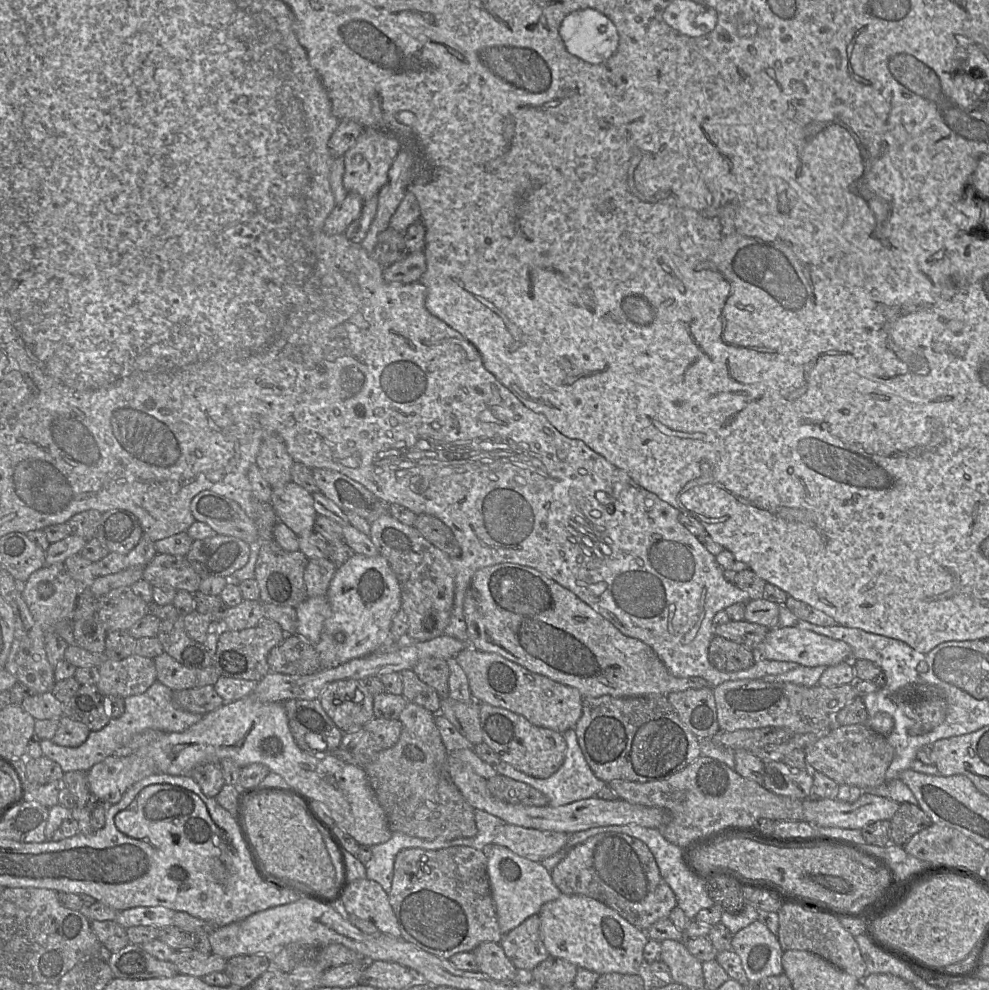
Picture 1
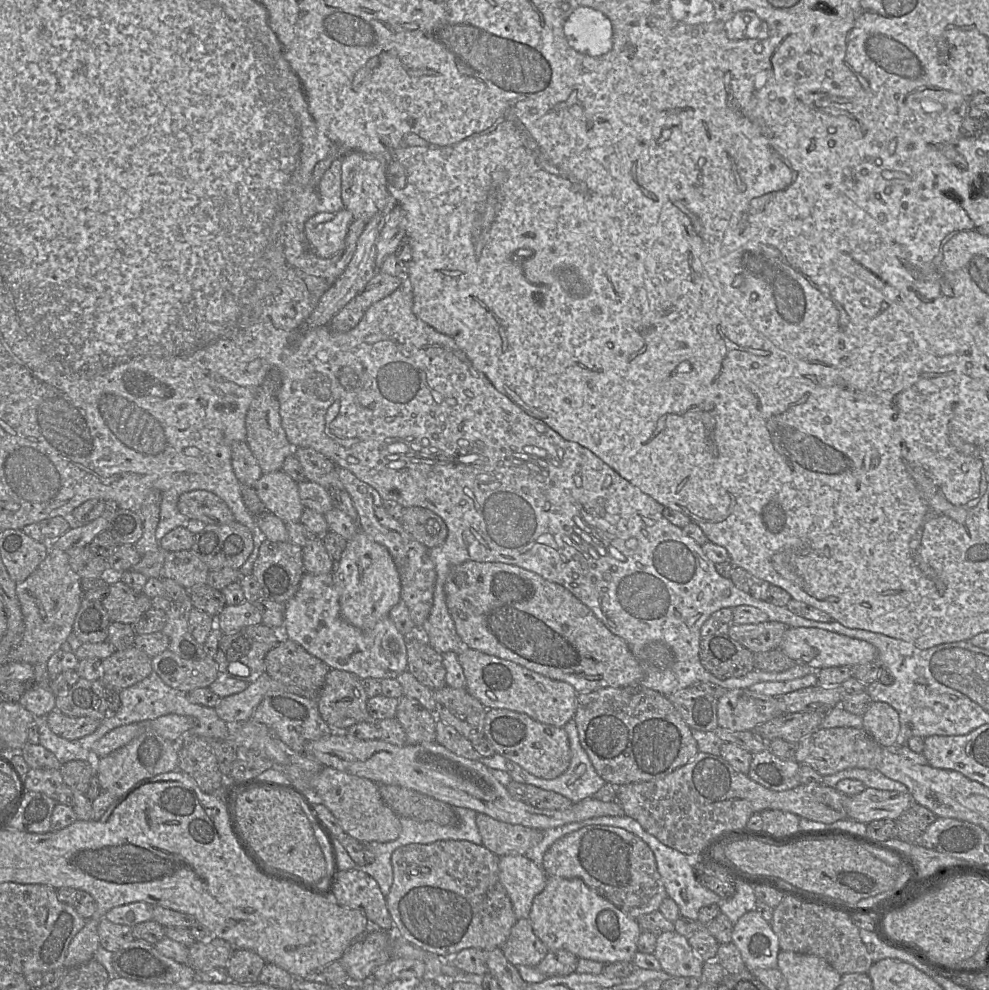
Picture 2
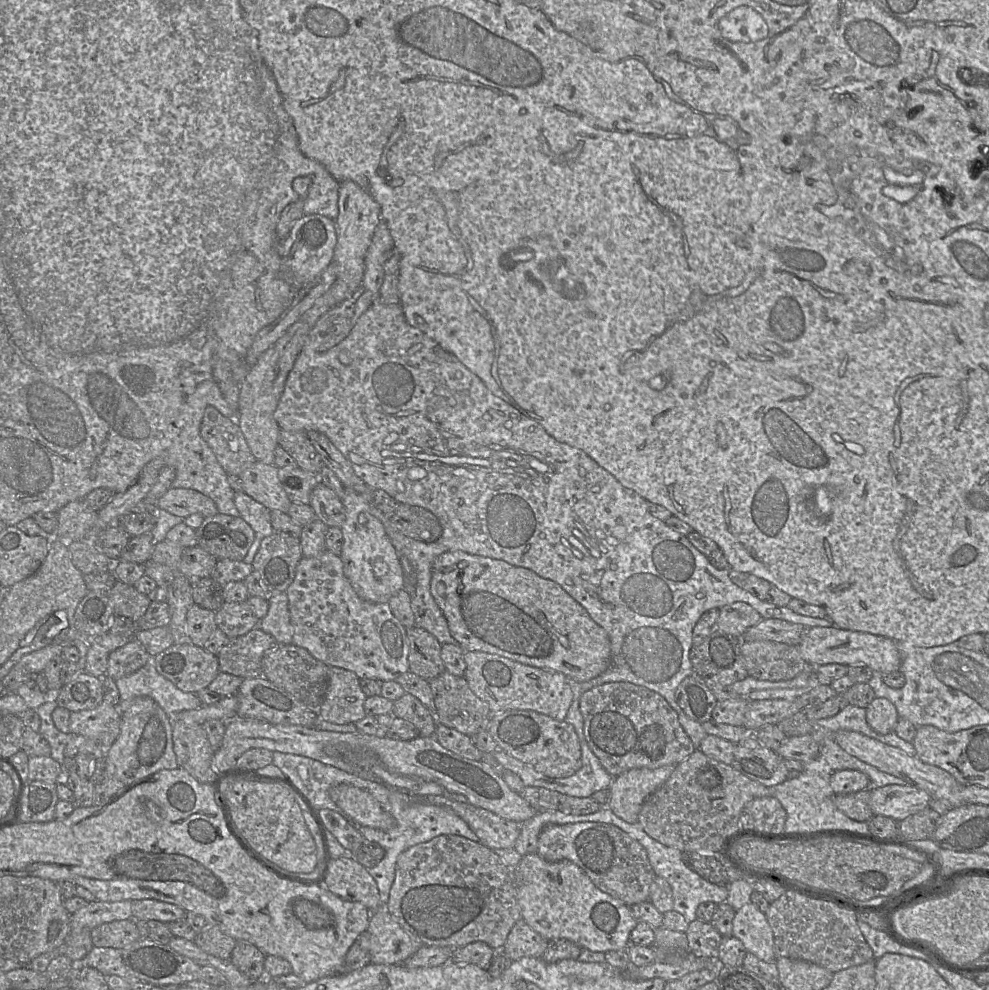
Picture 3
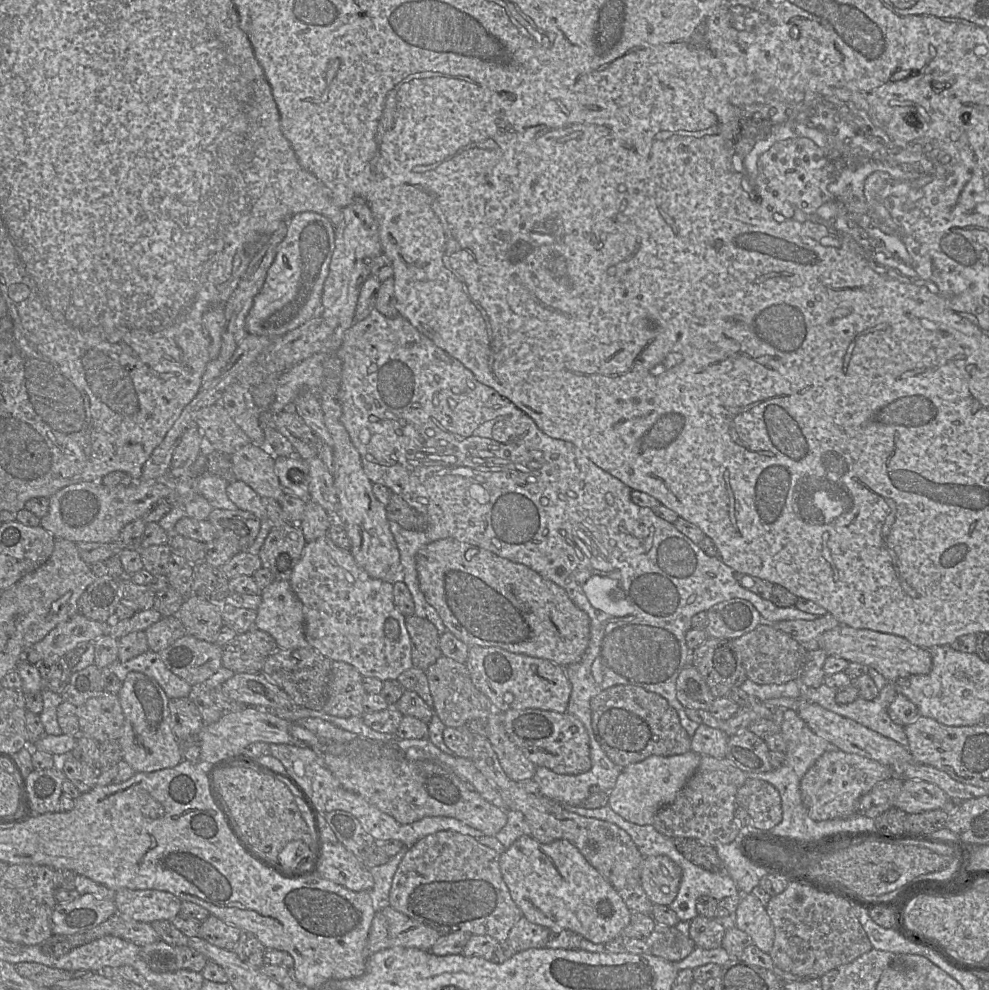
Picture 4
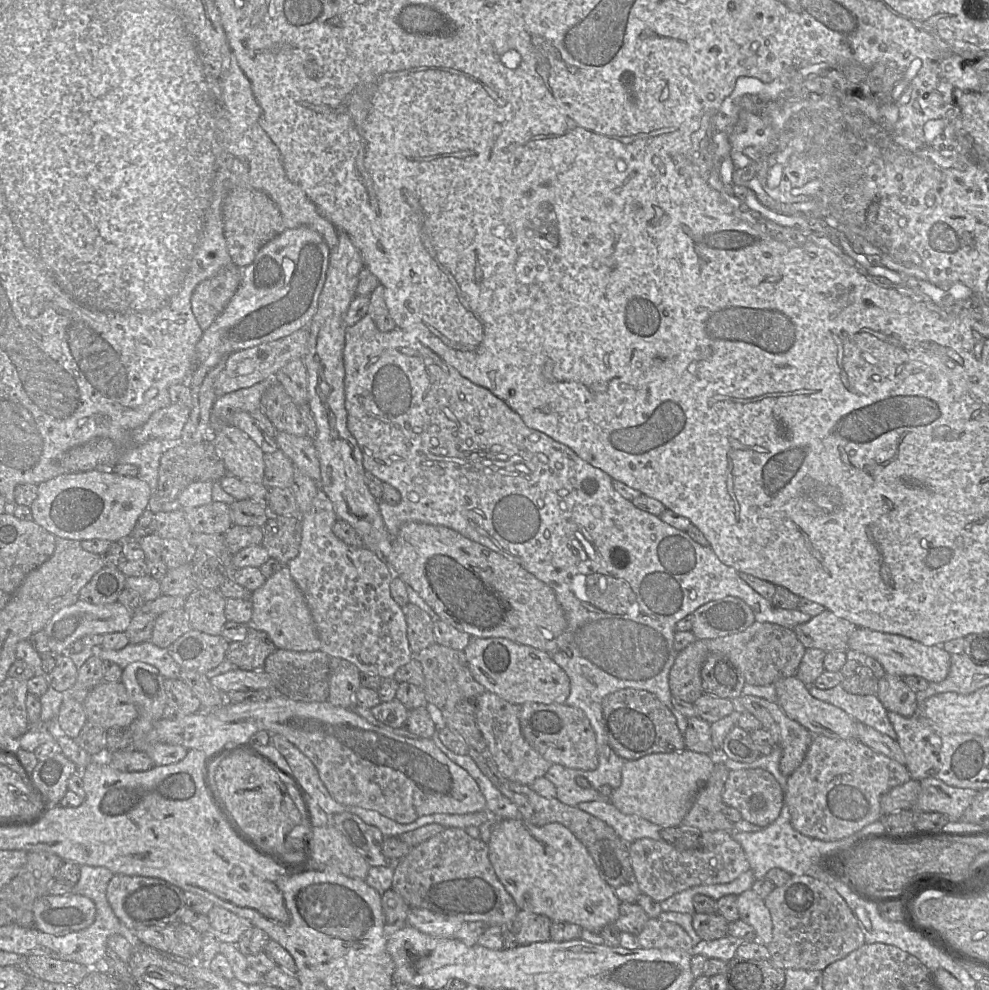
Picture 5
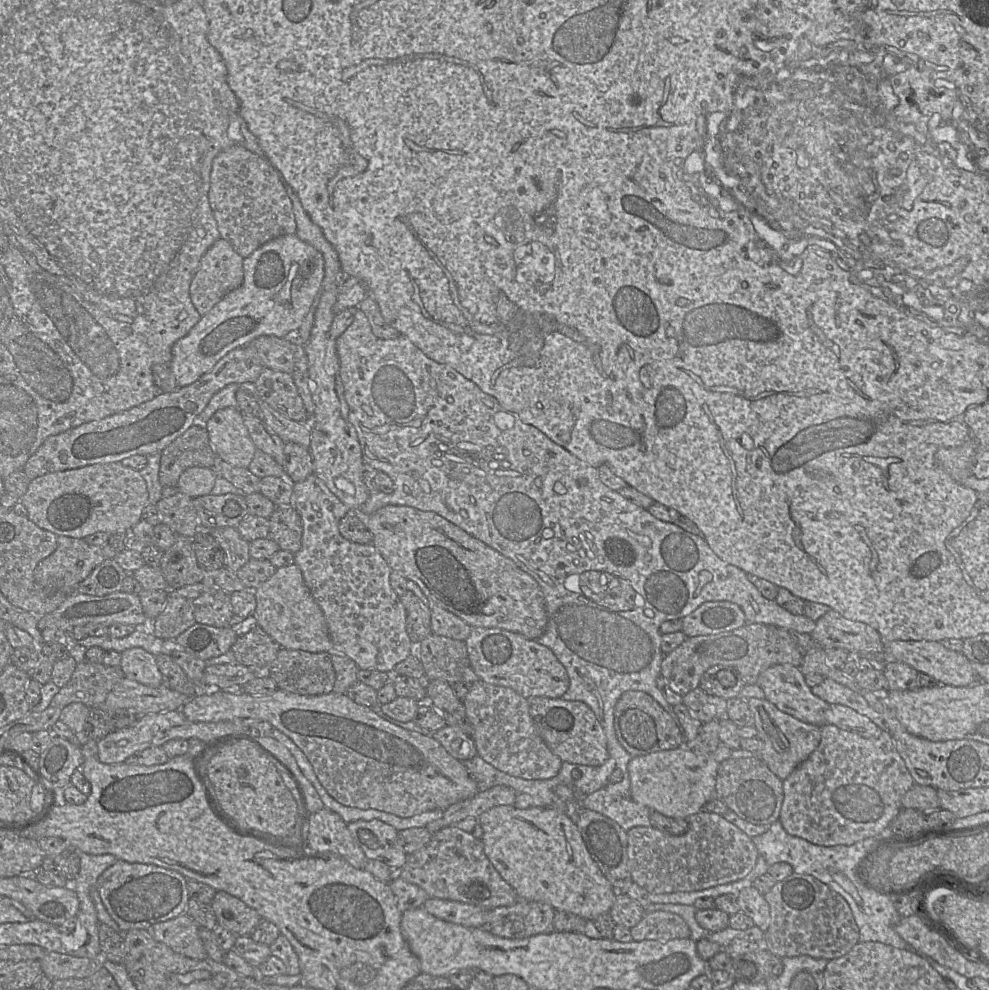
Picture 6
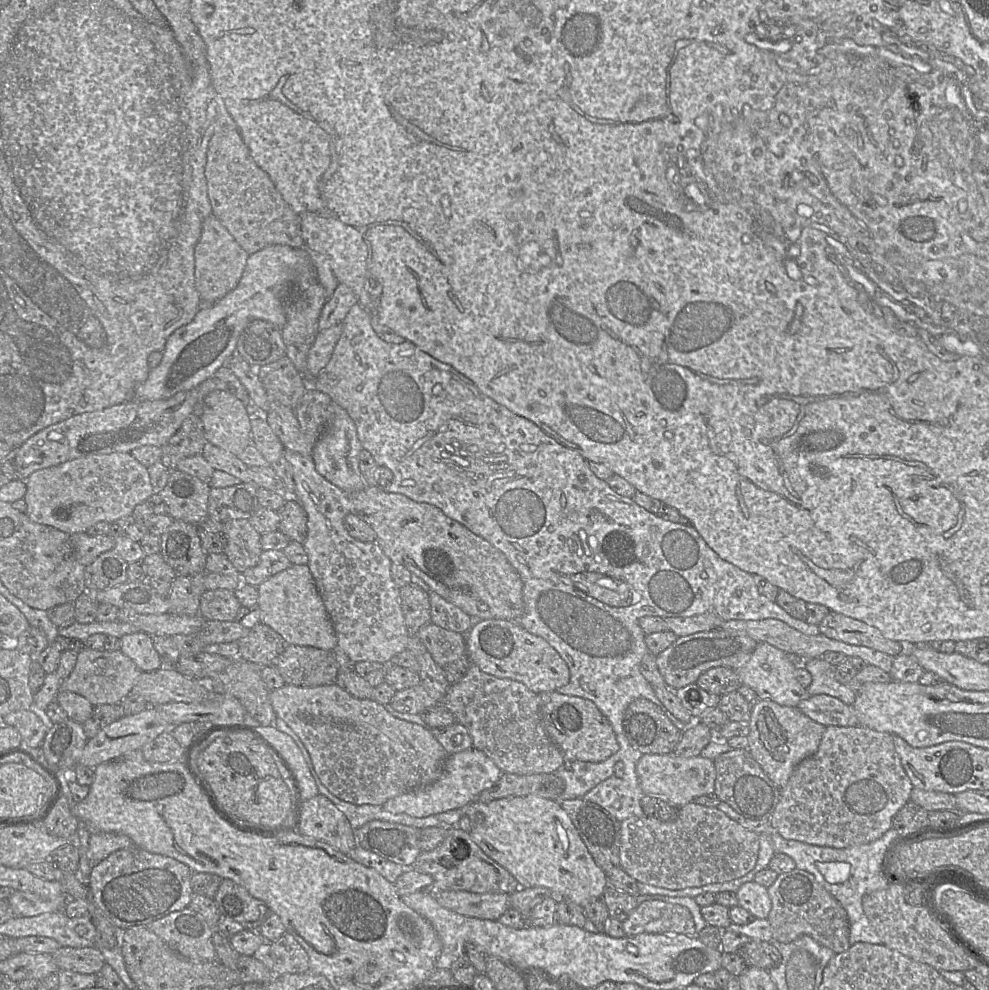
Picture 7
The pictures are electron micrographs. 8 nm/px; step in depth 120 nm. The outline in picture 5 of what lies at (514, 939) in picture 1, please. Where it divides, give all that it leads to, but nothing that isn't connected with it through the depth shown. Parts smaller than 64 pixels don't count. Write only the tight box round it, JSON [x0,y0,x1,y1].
[510,910,551,945]

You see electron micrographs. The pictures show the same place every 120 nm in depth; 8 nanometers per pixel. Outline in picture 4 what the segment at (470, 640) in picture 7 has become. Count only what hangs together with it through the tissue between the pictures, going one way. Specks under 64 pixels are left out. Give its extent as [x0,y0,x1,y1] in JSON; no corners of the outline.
[466,646,572,712]

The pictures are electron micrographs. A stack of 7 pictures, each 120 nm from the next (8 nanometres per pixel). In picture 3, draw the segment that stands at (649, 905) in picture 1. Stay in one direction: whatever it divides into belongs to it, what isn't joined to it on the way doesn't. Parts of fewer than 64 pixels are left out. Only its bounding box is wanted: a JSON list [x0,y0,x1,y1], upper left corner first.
[537,822,656,906]

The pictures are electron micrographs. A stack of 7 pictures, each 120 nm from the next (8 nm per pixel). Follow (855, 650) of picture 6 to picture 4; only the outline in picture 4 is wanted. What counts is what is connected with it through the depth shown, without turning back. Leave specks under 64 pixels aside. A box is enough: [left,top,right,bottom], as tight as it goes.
[772,613,839,652]

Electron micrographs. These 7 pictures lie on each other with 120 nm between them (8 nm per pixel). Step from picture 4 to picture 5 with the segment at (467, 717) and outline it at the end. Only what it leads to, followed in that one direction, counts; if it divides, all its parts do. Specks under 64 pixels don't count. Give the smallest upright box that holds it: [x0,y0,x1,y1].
[417,643,486,711]

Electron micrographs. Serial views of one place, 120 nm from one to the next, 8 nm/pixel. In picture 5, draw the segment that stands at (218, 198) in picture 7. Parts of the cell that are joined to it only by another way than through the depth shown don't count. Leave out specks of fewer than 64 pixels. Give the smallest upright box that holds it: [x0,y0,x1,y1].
[223,188,286,270]

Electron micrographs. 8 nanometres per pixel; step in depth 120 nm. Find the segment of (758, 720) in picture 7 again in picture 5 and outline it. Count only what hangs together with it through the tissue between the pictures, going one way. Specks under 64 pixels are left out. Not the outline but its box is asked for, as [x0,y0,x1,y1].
[737,695,813,777]

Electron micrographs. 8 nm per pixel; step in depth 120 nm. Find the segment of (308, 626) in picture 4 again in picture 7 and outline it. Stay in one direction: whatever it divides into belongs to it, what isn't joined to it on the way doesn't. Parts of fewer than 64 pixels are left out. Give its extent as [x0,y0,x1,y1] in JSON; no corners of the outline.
[284,450,409,664]

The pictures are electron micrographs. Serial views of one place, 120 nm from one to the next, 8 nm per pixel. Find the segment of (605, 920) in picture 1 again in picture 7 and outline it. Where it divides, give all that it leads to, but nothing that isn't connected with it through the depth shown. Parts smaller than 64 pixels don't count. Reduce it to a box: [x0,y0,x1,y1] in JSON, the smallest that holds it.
[465,795,608,906]

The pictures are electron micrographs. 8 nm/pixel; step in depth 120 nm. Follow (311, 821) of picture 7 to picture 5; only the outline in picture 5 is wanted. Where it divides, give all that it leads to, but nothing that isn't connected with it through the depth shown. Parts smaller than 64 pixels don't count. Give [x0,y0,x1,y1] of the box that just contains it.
[308,824,369,880]

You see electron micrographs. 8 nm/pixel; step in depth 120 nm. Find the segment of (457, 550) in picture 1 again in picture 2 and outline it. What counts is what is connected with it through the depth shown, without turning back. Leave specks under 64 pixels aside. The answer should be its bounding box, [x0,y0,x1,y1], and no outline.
[399,507,448,549]

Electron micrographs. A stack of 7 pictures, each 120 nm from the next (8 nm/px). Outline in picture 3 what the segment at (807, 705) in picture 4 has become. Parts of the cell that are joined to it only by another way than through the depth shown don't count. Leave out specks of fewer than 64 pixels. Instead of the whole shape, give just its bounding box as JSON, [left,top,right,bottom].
[832,730,967,811]

